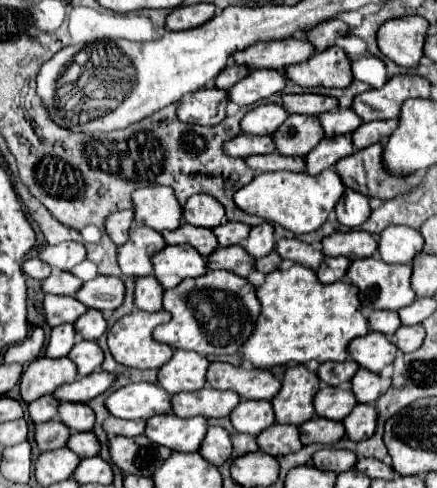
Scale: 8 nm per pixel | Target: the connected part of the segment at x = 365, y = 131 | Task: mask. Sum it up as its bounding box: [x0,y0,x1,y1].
[352,120,398,150]

